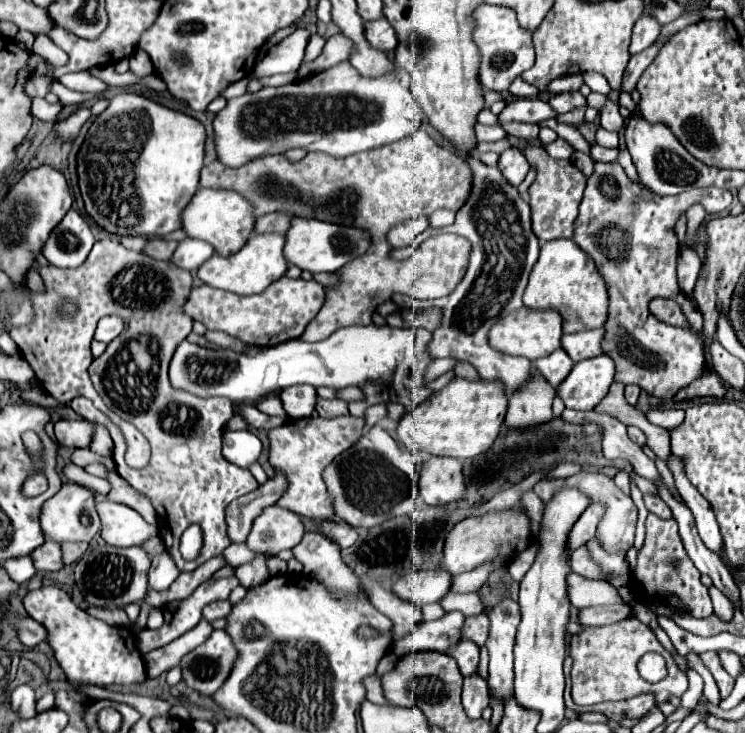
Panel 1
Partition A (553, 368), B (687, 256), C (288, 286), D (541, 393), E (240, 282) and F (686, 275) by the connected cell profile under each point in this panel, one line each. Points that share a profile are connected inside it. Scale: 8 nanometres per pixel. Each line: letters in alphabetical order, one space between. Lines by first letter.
A
B F
C
D
E

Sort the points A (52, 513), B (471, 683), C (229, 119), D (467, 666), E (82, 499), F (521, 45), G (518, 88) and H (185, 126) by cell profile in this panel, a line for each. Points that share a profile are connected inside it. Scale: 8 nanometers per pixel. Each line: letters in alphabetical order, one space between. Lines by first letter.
A E
B
C
D
F
G
H

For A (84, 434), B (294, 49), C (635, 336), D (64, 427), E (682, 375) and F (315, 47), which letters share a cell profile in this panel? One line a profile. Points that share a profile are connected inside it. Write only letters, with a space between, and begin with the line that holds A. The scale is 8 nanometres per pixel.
A D
B
C E
F

